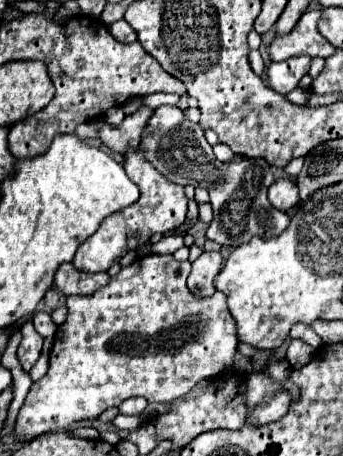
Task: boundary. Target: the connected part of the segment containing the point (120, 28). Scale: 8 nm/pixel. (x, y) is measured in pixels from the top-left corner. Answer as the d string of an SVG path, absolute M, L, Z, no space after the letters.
M120 19L120 21L112 23L108 29L110 29L110 33L112 33L118 41L122 41L122 43L134 43L134 41L136 41L136 33L134 33L134 29L128 25L126 19Z

